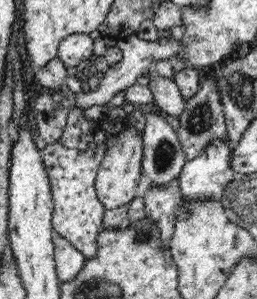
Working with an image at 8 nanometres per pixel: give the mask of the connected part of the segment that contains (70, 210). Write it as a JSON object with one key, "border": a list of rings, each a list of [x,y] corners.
{"border":[[[79,107],[70,110],[66,129],[64,129],[60,140],[48,144],[42,151],[42,163],[45,165],[48,178],[50,178],[54,207],[51,222],[54,233],[57,233],[60,237],[65,237],[78,249],[78,252],[84,254],[84,258],[91,259],[98,253],[97,235],[102,231],[101,225],[106,211],[102,202],[98,200],[98,194],[96,194],[96,176],[110,145],[106,145],[109,134],[102,129],[100,123],[98,121],[87,121],[82,113],[84,113],[84,109]]]}

